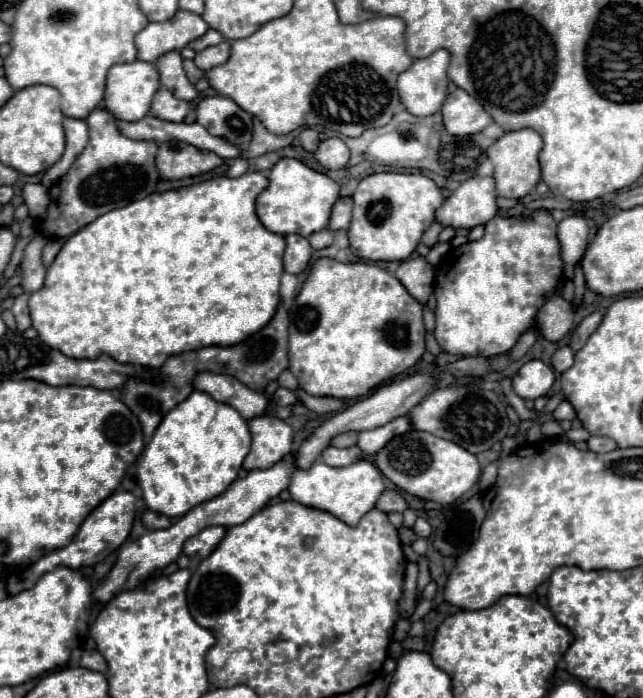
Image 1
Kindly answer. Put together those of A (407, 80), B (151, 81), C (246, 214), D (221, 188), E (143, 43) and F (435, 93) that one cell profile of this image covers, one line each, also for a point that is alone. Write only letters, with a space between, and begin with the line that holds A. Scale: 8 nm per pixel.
A F
B
C D
E

